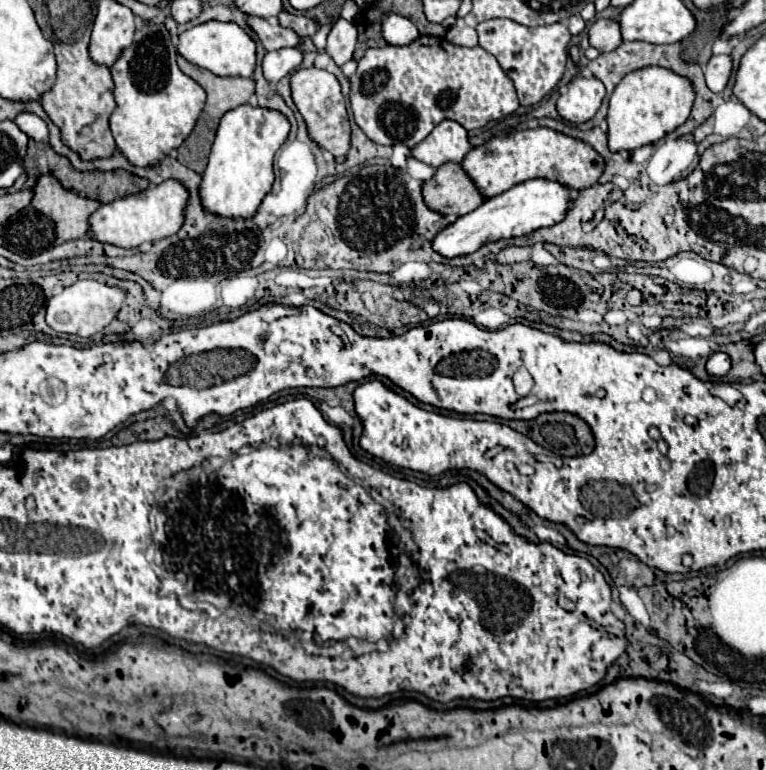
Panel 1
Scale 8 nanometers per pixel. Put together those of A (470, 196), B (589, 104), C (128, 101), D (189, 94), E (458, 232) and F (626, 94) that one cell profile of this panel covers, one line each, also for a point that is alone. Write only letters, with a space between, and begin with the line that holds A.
A
B
C D
E
F

